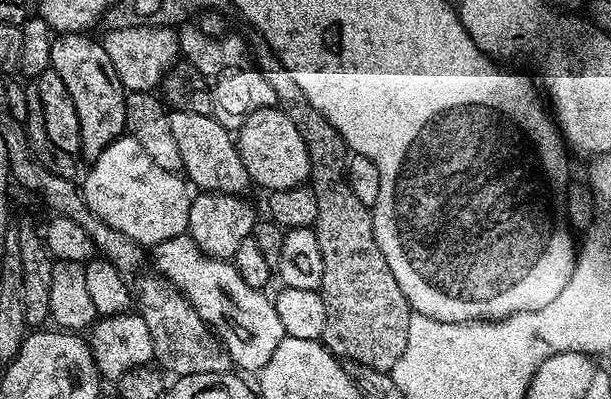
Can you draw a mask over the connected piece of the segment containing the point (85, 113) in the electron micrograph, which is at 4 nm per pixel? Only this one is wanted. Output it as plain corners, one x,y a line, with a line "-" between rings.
88,33
57,34
51,41
51,69
59,72
67,92
71,92
71,101
75,104
75,116
79,118
79,136
81,137
80,157
92,160
99,157
103,148
107,148
117,138
126,133
125,129
125,85
111,64
104,45
97,42

